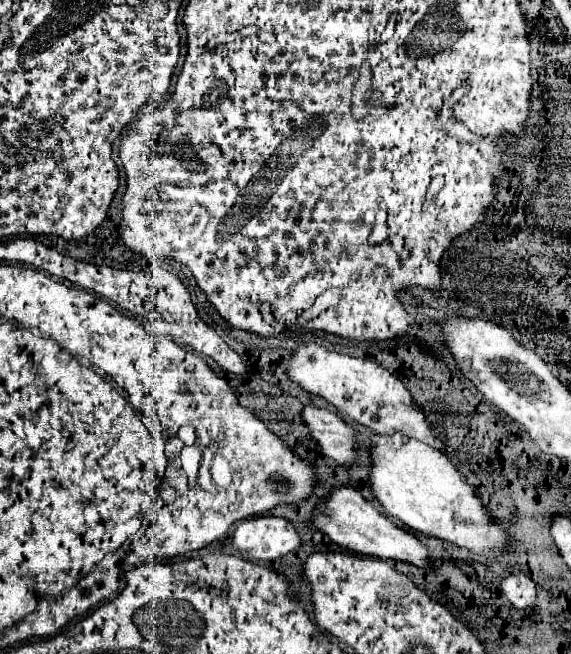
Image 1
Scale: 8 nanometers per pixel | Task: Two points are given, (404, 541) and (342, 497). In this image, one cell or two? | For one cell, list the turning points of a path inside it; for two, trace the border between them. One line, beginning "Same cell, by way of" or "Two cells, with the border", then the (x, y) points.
Same cell, by way of (348, 507)

